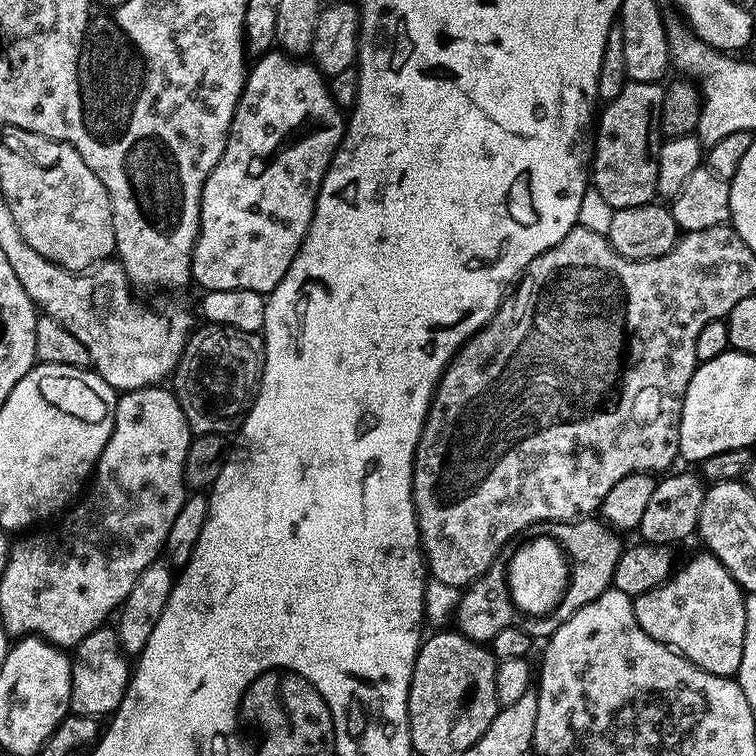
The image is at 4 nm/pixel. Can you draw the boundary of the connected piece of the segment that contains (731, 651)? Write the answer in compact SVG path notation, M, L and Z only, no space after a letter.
M701 551L701 556L688 560L677 567L668 579L662 581L657 588L635 597L632 601L638 626L650 634L658 642L685 656L694 666L706 670L710 674L735 677L738 662L742 662L742 638L746 638L746 606L745 593L739 584L722 566L722 562L711 552Z

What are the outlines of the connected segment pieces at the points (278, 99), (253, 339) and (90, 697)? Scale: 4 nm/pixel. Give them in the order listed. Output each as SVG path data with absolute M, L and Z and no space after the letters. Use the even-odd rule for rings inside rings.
M273 50L264 53L255 61L256 64L247 69L244 89L228 131L228 141L224 147L222 158L218 158L218 166L206 178L202 198L200 199L200 229L196 245L192 251L192 280L201 284L204 290L254 290L267 294L282 282L286 270L290 270L290 262L298 254L302 242L308 233L310 222L314 218L314 206L318 198L318 190L322 186L322 178L334 158L337 148L340 147L346 127L346 116L332 97L329 81L315 64L304 58L289 56L286 52Z
M205 323L203 327L193 331L180 355L174 373L174 391L196 436L235 433L256 401L256 389L260 387L260 375L264 372L264 337L260 332L243 332L217 324Z
M105 626L86 634L86 638L82 638L82 642L76 645L71 657L72 685L70 686L69 709L80 716L111 717L117 706L122 702L130 679L130 660L129 657L124 655L124 651L120 649L120 639L115 627Z

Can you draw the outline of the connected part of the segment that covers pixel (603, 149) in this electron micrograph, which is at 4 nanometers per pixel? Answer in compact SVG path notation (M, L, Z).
M633 80L624 87L622 94L618 94L618 98L603 105L604 113L603 108L599 113L598 123L594 128L594 151L590 156L590 184L598 190L598 194L602 194L604 201L610 202L614 210L650 204L657 199L658 162L654 158L652 135L657 135L658 132L664 90L665 85L660 82L647 84Z

